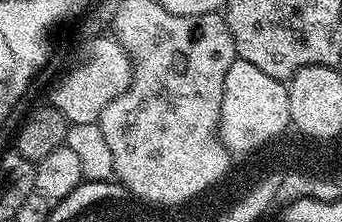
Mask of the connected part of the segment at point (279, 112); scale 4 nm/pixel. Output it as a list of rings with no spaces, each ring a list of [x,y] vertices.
[[[239,59],[232,62],[230,71],[226,71],[226,83],[222,83],[220,137],[226,137],[232,148],[248,149],[248,146],[256,145],[266,137],[282,134],[291,117],[288,86],[285,82],[266,75],[266,71],[258,71],[254,63]]]

